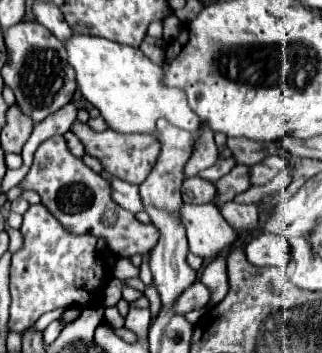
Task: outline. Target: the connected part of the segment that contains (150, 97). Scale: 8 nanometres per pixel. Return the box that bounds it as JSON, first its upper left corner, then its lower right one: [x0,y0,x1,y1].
[64,33,200,135]

